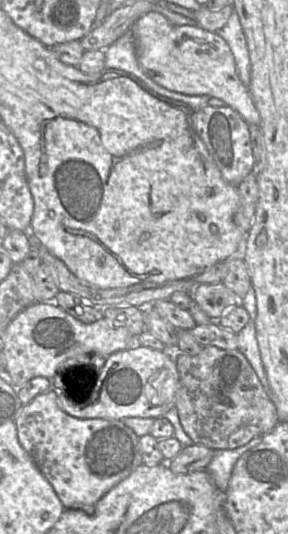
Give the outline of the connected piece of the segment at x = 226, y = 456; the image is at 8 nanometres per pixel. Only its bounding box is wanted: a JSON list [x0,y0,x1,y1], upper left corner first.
[206,436,262,492]

